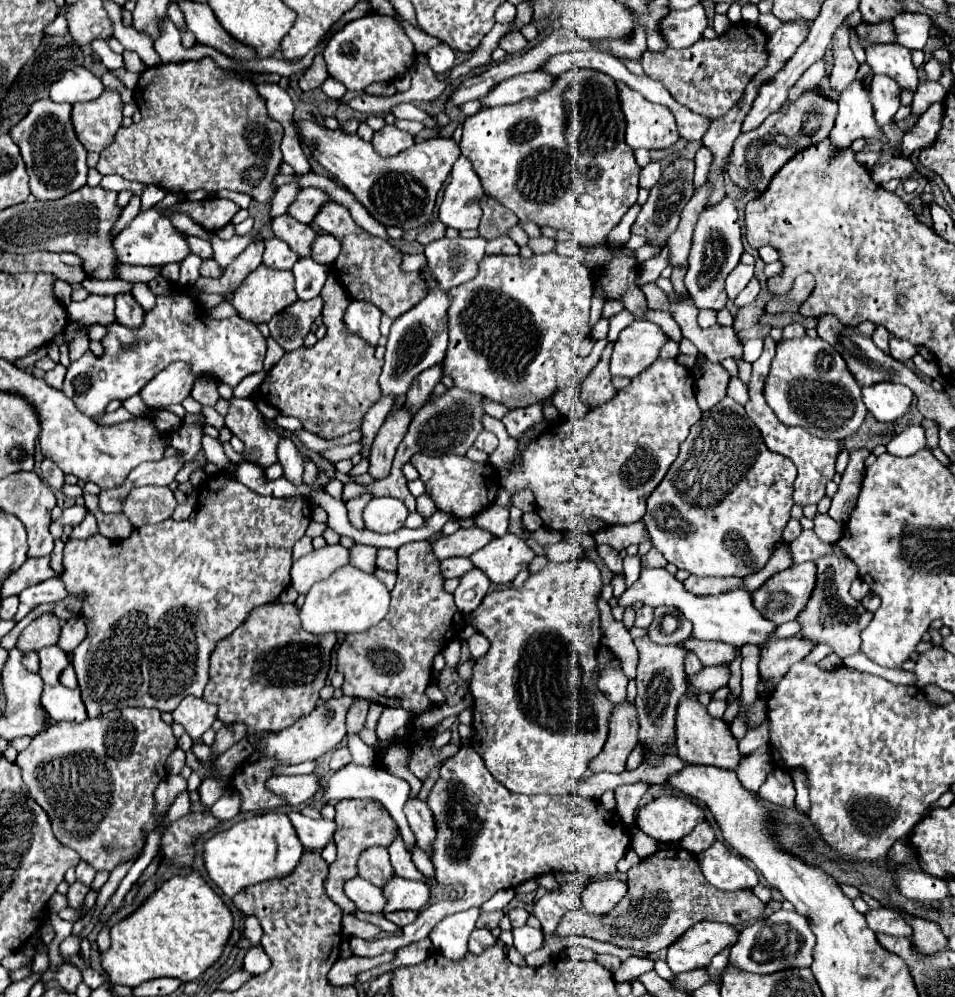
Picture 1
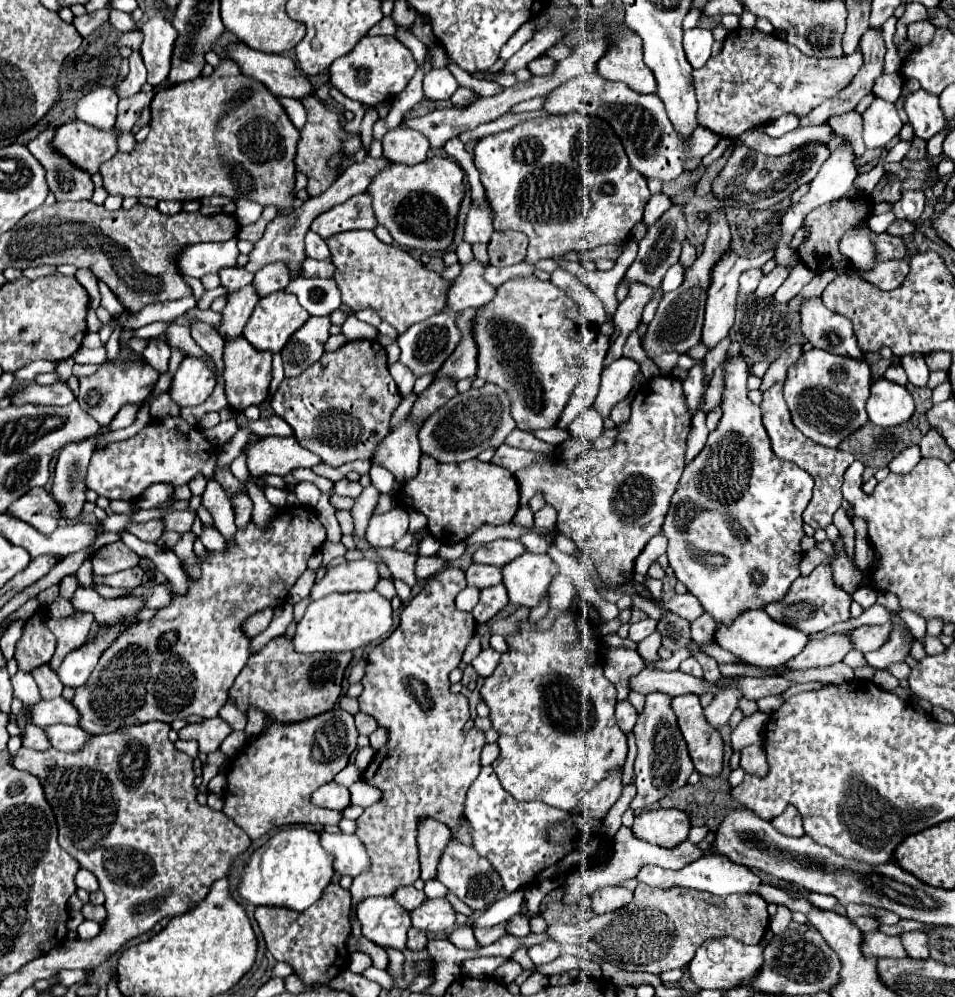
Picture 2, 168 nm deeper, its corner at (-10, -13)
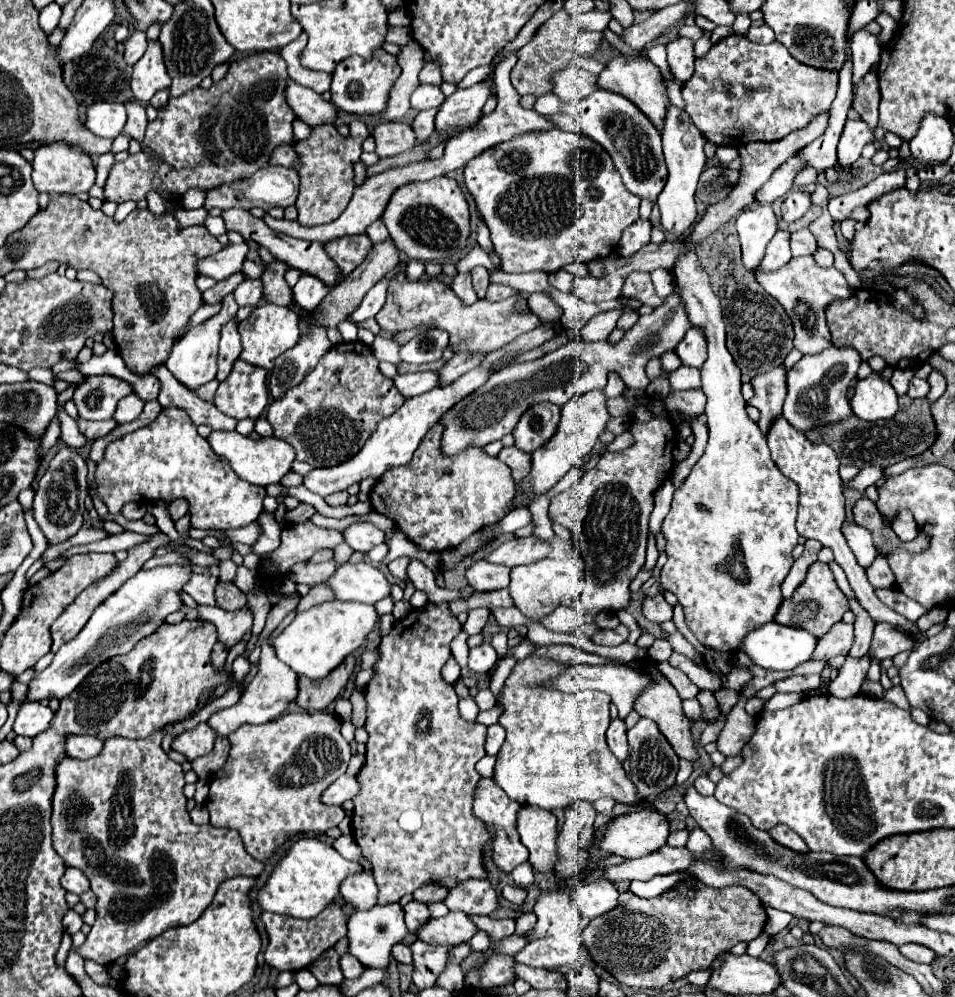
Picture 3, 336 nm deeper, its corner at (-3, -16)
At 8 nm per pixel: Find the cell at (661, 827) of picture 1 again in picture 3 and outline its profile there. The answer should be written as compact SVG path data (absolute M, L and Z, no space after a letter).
M634 810L614 818L600 842L608 854L640 858L666 846L670 836L668 818L658 810Z

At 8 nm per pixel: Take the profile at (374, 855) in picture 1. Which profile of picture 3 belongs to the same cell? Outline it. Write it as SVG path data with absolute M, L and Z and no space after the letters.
M412 900L404 906L404 912L406 912L406 926L410 932L416 932L416 928L430 918L430 912L428 912L428 906L418 902L418 900Z

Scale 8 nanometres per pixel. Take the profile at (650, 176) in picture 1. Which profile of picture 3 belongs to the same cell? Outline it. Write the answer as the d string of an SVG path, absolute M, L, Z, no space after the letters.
M644 218L636 220L636 224L628 226L620 238L620 244L618 244L620 256L636 254L640 248L644 248L650 242L650 234L652 234L652 222Z

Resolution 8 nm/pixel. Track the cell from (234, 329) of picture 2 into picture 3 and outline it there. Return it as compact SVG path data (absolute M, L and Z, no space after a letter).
M230 318L220 330L220 354L218 354L218 380L222 382L228 376L228 370L242 352L242 342L238 334L238 320Z

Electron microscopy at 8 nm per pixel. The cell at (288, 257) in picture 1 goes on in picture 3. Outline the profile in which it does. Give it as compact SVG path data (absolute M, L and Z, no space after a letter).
M244 280L236 290L234 290L234 298L238 302L238 306L254 306L262 296L262 280Z

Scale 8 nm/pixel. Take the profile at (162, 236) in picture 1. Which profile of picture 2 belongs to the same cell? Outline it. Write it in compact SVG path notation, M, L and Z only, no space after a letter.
M237 237L225 243L199 243L189 245L177 259L177 267L183 275L201 279L209 273L219 273L219 269L235 267L239 257Z

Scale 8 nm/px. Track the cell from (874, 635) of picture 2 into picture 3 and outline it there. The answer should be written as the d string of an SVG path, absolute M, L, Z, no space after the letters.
M876 624L876 636L872 636L868 654L872 654L878 660L884 660L884 658L894 658L898 652L912 648L914 644L912 640L908 640L908 636L900 636L900 632L892 632L888 624Z

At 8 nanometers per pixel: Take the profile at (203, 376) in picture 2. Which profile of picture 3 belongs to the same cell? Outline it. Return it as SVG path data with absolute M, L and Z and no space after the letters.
M232 294L224 296L222 310L216 316L212 316L210 320L206 320L200 326L194 326L180 342L176 342L172 346L172 352L170 352L170 356L166 360L166 368L188 390L196 392L196 388L200 388L202 384L206 384L206 382L210 382L210 380L216 378L216 356L218 356L218 340L220 340L218 332L220 332L220 324L226 324L232 316L236 316L236 312L238 312L238 304L236 304L234 296Z

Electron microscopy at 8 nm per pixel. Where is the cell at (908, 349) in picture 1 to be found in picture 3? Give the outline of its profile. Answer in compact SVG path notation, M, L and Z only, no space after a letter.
M912 378L910 380L910 388L908 388L908 396L910 398L926 398L930 386L926 380L920 380L920 378Z

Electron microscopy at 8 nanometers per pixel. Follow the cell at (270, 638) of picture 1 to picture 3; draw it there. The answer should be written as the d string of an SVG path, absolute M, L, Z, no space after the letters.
M348 656L348 660L344 660L344 664L336 666L328 676L320 678L318 684L300 676L300 692L294 700L296 706L310 710L310 712L326 710L336 700L340 690L346 686L350 674L354 672L354 666L356 666L356 658Z

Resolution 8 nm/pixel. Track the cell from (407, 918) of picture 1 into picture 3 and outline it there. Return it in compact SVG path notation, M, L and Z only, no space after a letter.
M400 942L400 944L394 946L392 956L394 956L398 962L402 962L402 964L412 964L412 950L410 950L410 946L404 944L404 942Z

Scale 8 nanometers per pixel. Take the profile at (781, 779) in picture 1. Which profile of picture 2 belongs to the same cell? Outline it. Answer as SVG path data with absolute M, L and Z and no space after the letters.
M787 807L787 811L783 815L779 815L777 819L773 819L771 823L783 835L789 835L789 837L801 837L801 835L805 835L803 825L801 825L801 817L799 817L795 807Z

